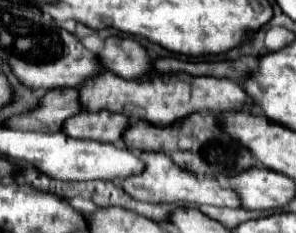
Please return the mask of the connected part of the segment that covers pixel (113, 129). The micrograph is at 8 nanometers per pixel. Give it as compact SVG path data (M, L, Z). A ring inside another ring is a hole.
M81 111L73 117L69 117L63 123L63 133L77 139L95 139L95 141L107 141L117 143L121 139L123 127L127 127L129 119L119 113L111 111Z

